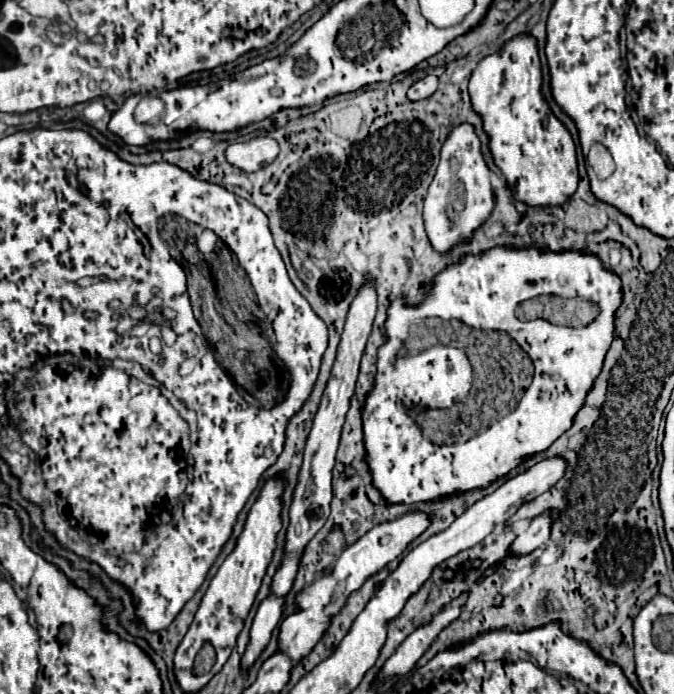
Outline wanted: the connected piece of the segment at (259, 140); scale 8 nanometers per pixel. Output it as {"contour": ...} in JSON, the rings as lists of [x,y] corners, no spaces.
{"contour":[[[255,137],[247,143],[233,143],[227,147],[227,161],[245,173],[259,171],[261,167],[273,163],[277,155],[279,145],[273,137]]]}

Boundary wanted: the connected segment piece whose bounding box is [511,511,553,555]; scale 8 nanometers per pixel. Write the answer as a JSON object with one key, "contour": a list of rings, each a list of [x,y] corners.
{"contour":[[[549,511],[549,515],[537,515],[535,519],[531,519],[529,529],[515,537],[511,551],[517,555],[523,555],[523,553],[531,553],[537,547],[543,547],[549,541],[551,525],[553,525],[551,511]]]}

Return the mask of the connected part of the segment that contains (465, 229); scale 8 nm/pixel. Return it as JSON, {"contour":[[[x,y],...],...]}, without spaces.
{"contour":[[[463,123],[451,131],[443,149],[435,179],[429,187],[423,207],[423,221],[427,237],[437,253],[449,253],[459,243],[469,243],[469,235],[493,211],[493,189],[489,183],[489,169],[481,155],[481,143],[469,123]]]}

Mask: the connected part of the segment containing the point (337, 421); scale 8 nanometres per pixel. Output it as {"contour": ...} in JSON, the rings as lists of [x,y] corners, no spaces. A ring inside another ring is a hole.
{"contour":[[[367,285],[359,291],[359,295],[355,297],[355,301],[351,303],[349,315],[347,315],[347,323],[345,323],[345,331],[341,335],[341,345],[339,345],[339,353],[331,371],[331,377],[327,381],[327,389],[323,393],[319,411],[315,413],[315,421],[313,421],[313,429],[307,437],[305,443],[305,451],[303,451],[303,465],[299,471],[299,481],[297,487],[293,491],[293,503],[289,507],[289,527],[287,527],[287,535],[285,535],[285,549],[283,549],[283,559],[277,567],[277,573],[273,575],[271,581],[271,593],[259,603],[257,613],[253,617],[253,625],[249,631],[249,645],[241,657],[241,671],[243,675],[247,675],[247,671],[253,667],[253,663],[257,661],[257,657],[265,651],[265,647],[271,641],[273,629],[279,625],[281,615],[283,615],[283,607],[285,607],[285,597],[289,595],[293,583],[295,583],[295,575],[299,569],[299,561],[301,555],[307,547],[307,543],[315,537],[315,533],[325,525],[325,519],[329,517],[329,503],[333,497],[333,489],[331,489],[331,471],[335,465],[335,453],[339,447],[339,435],[341,435],[341,427],[345,423],[345,413],[349,409],[349,399],[355,391],[355,381],[357,381],[357,373],[359,373],[359,361],[361,355],[365,351],[365,343],[367,337],[371,333],[371,325],[373,325],[373,317],[377,311],[377,295],[375,291]]]}

